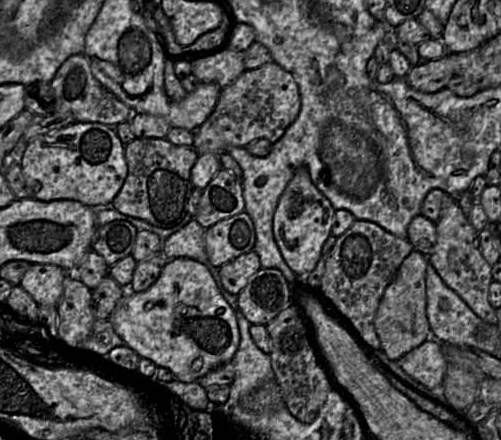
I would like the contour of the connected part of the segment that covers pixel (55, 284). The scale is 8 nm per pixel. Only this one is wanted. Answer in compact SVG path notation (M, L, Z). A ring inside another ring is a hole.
M31 264L20 286L39 306L57 306L63 295L66 271L52 264Z

